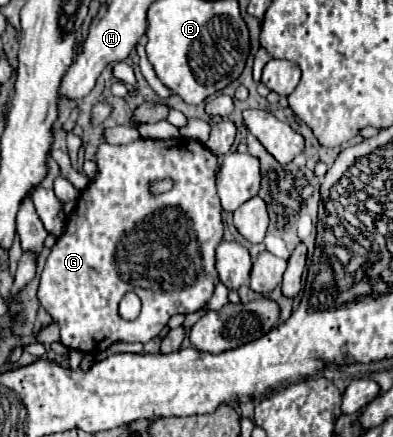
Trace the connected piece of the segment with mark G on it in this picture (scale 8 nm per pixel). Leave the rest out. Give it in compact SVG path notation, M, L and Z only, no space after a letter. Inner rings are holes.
M184 137L164 139L164 141L140 139L140 141L134 141L134 143L128 143L128 145L102 143L98 147L98 153L96 155L98 155L98 159L96 159L98 175L86 187L86 191L82 191L82 195L78 199L78 207L68 217L66 229L64 229L62 237L50 249L50 255L46 259L46 267L44 267L42 275L40 275L40 285L38 285L38 299L40 299L42 307L50 313L50 317L54 321L58 321L60 335L62 335L60 341L68 349L78 349L78 351L84 351L84 353L104 351L112 343L118 343L118 341L128 341L128 343L142 341L142 343L146 343L146 341L156 339L160 335L160 331L166 327L166 323L168 323L168 319L172 315L176 315L176 313L190 315L190 313L196 313L196 311L206 311L206 305L208 305L208 301L210 301L210 297L214 293L214 287L220 283L220 279L216 275L216 247L218 247L218 243L222 241L222 235L224 235L224 227L222 227L222 207L220 207L220 199L218 199L216 187L214 187L214 177L216 177L218 161L216 161L216 157L202 143L192 141L192 139L184 139ZM154 179L172 179L174 181L174 187L168 193L162 193L162 195L150 195L148 183L154 181ZM128 291L134 291L142 299L142 311L140 311L138 319L134 319L134 321L126 321L118 313L118 303L120 303L120 299Z

